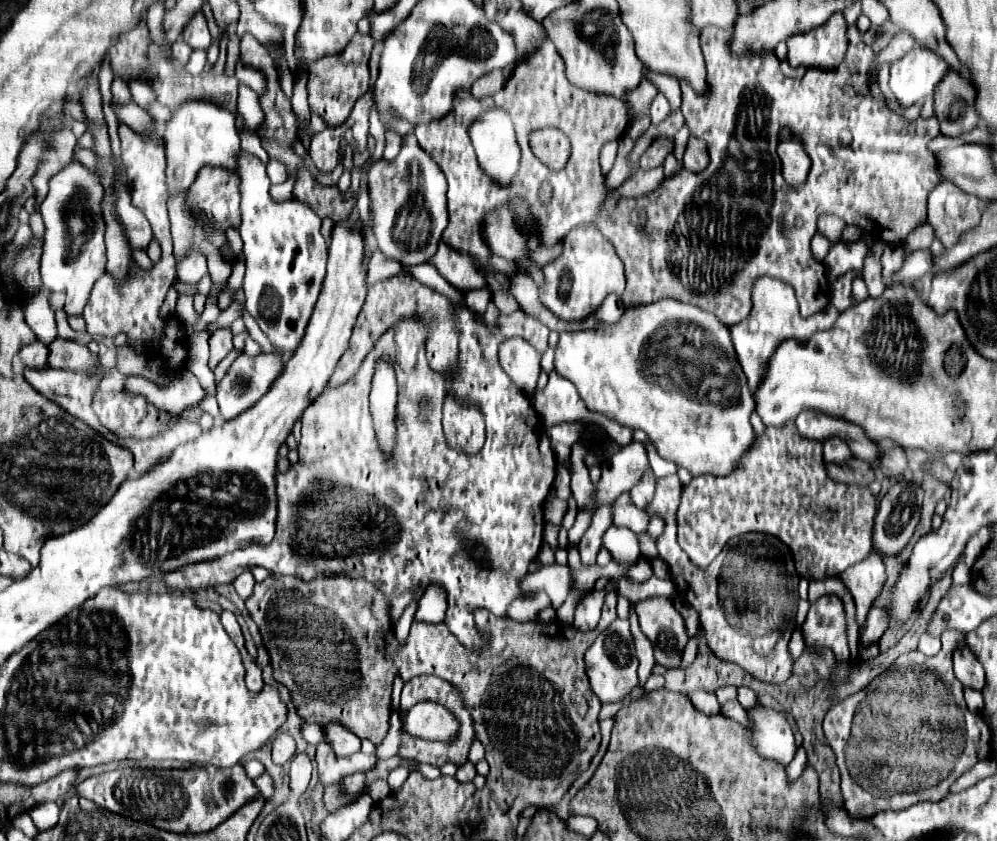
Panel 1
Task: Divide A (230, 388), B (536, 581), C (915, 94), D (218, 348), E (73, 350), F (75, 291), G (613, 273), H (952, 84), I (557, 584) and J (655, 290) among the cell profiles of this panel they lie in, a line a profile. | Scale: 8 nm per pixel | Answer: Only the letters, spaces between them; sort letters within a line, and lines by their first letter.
A
B I
C
D
E
F
G
H
J

